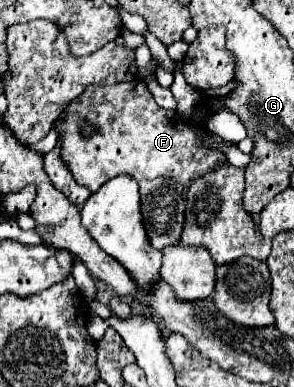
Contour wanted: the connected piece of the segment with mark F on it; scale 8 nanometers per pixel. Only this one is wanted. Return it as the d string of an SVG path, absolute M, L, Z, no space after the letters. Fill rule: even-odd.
M141 78L113 86L87 86L87 90L65 108L65 114L57 120L55 130L61 140L61 160L71 170L77 184L95 192L107 180L119 174L131 174L137 180L141 192L141 214L145 220L147 236L151 240L151 246L157 250L163 250L169 244L177 244L181 238L185 220L185 190L189 188L189 182L217 168L217 162L221 164L225 160L223 152L197 146L197 130L185 124L177 112L161 108ZM85 124L93 126L95 132L85 136Z

